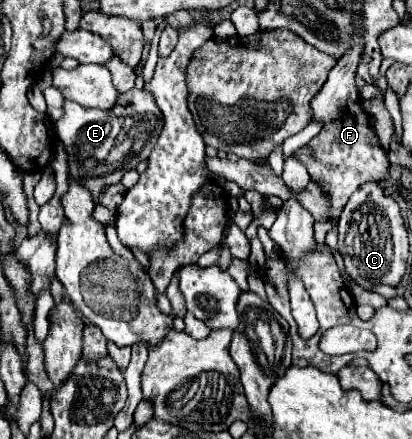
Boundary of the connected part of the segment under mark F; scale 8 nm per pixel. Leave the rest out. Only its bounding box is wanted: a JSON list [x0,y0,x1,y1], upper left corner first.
[294,30,390,216]

